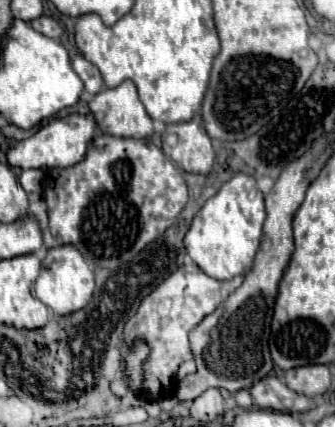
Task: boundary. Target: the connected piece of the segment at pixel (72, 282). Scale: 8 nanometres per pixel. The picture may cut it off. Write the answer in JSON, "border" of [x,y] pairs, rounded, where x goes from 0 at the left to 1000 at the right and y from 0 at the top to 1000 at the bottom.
{"border":[[[170,574],[140,583],[134,607],[122,611],[122,639],[104,658],[104,691],[152,719],[170,738],[200,738],[212,728],[230,728],[236,719],[254,719],[278,686],[278,635],[236,597],[236,583],[224,574]]]}

